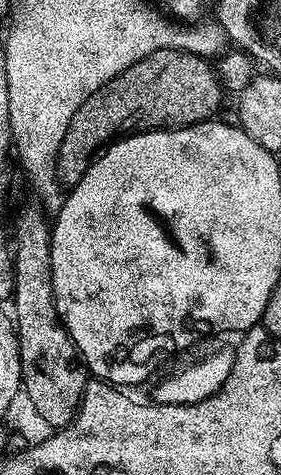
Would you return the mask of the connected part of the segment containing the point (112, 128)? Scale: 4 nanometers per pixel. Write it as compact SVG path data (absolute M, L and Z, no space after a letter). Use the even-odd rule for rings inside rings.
M170 48L150 52L148 58L98 88L73 112L58 148L56 181L64 188L76 186L86 176L88 163L95 162L101 151L139 130L178 130L211 119L220 106L220 94L222 87L209 59Z

